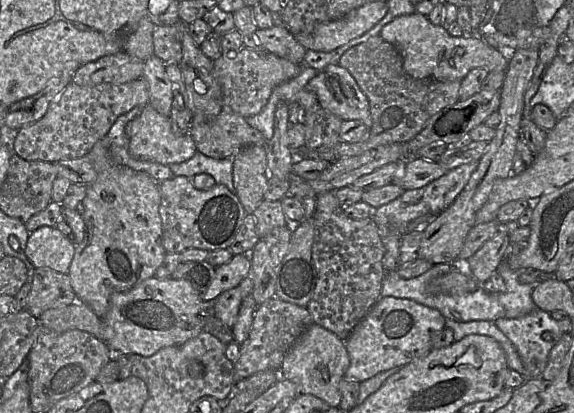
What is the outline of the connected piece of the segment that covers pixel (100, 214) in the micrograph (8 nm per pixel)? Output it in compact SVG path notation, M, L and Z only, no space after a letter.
M105 135L85 155L94 165L97 178L88 185L86 197L79 207L86 225L86 234L84 240L76 245L68 272L77 301L87 304L101 319L107 314L110 298L114 293L128 291L142 281L155 277L167 254L163 246L162 219L159 212L160 182L146 172L117 163L111 157L109 147L110 140Z

